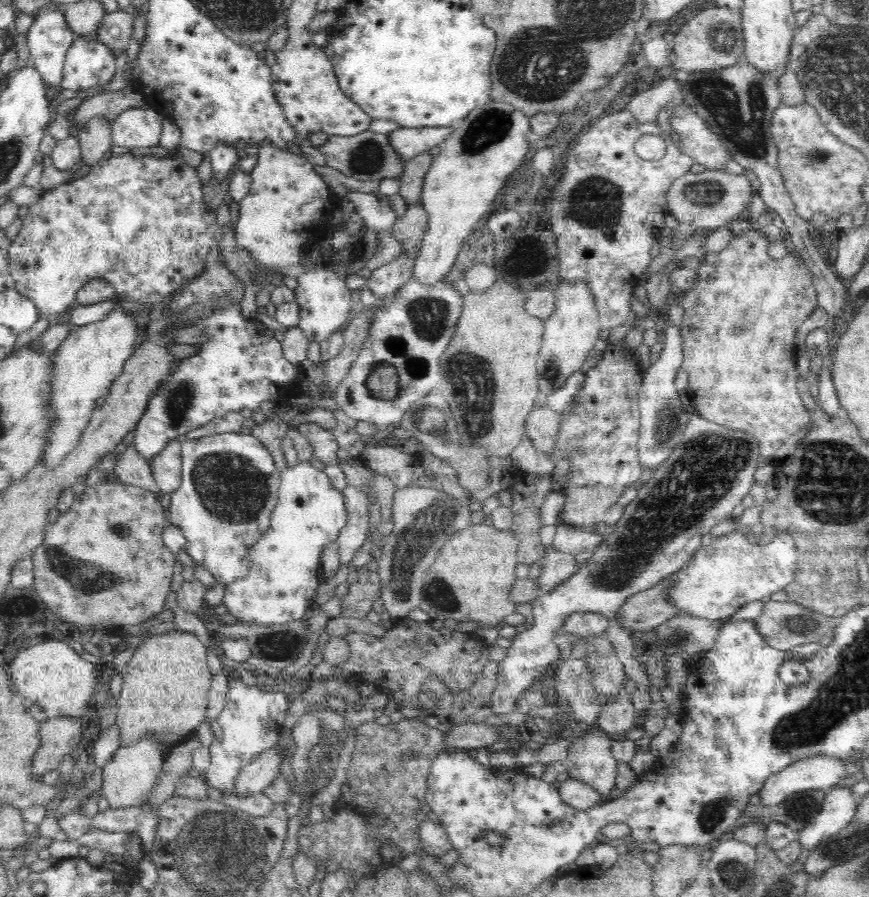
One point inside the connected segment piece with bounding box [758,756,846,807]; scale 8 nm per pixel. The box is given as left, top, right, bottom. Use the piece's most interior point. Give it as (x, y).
(816, 772)

